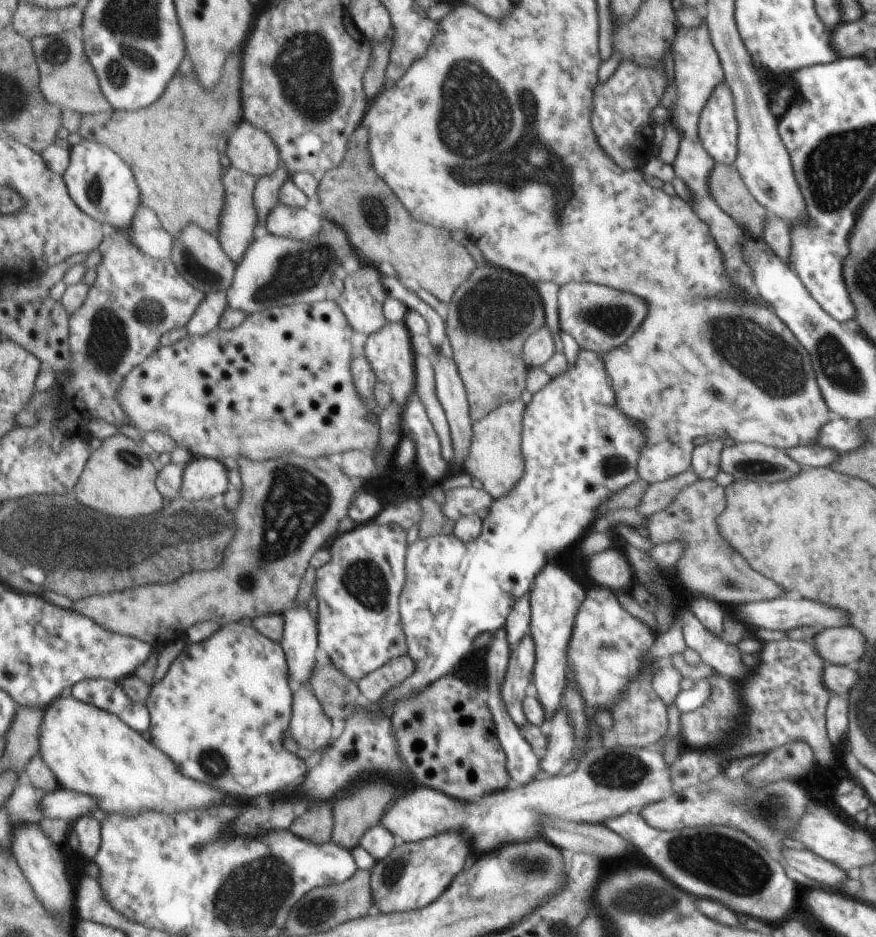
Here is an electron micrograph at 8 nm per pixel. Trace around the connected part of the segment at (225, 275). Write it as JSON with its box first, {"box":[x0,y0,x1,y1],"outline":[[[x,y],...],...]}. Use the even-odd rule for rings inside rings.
{"box":[171,225,238,291],"outline":[[[188,225],[179,237],[174,237],[174,246],[171,258],[180,272],[201,291],[227,290],[232,288],[237,273],[238,264],[226,252],[219,237],[200,225]]]}

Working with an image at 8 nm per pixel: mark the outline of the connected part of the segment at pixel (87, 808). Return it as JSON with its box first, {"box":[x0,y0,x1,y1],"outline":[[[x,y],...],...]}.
{"box":[42,790,98,820],"outline":[[[62,790],[49,794],[42,802],[46,816],[50,818],[64,818],[64,820],[78,820],[94,810],[98,810],[98,798],[90,794],[80,794],[74,790]]]}

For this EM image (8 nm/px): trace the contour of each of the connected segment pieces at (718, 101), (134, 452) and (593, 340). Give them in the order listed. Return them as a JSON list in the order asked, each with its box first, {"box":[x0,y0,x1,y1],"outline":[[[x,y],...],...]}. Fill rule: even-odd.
[{"box":[699,82,740,165],"outline":[[[726,82],[715,88],[707,105],[703,108],[699,118],[699,137],[702,139],[704,148],[715,158],[715,162],[732,165],[736,162],[739,154],[738,138],[740,137],[740,123],[736,118],[736,106],[734,94]]]},{"box":[76,434,167,518],"outline":[[[117,434],[104,440],[102,446],[92,453],[92,460],[76,488],[77,498],[86,506],[120,518],[150,516],[164,511],[167,500],[159,487],[160,473],[140,443],[124,434]]]},{"box":[558,282,648,355],"outline":[[[585,282],[562,285],[558,293],[558,308],[561,330],[568,332],[580,349],[601,355],[624,344],[640,328],[648,312],[646,300],[642,302],[642,298],[636,298],[630,291]]]}]

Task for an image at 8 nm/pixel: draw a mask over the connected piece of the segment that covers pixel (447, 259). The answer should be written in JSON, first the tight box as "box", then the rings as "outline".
{"box":[319,125,480,302],"outline":[[[359,125],[352,135],[345,161],[322,178],[319,194],[324,217],[338,221],[348,231],[355,248],[364,255],[365,262],[380,265],[384,276],[397,275],[412,289],[424,288],[440,302],[452,302],[456,289],[479,268],[480,262],[472,257],[468,245],[463,246],[452,238],[453,230],[426,225],[400,203],[395,191],[371,163],[368,136],[368,127]]]}

